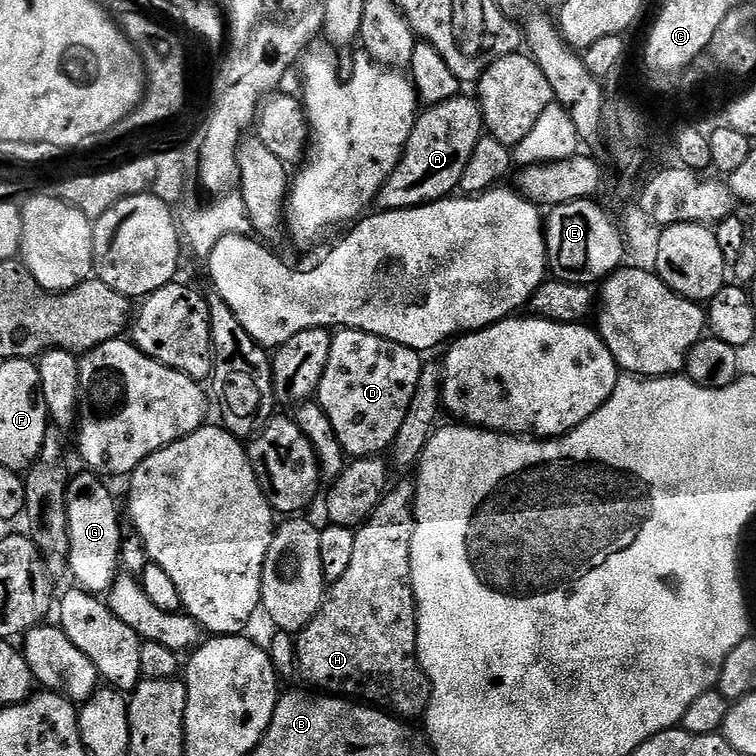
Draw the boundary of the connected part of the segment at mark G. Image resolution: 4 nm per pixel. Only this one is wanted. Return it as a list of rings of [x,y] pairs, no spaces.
[[[85,472],[69,481],[67,488],[68,572],[79,587],[93,594],[107,593],[119,570],[120,546],[124,532],[120,530],[118,510],[111,492],[97,475]]]

